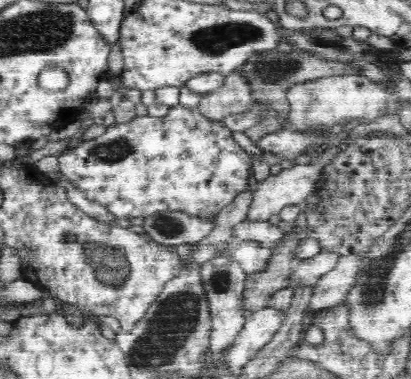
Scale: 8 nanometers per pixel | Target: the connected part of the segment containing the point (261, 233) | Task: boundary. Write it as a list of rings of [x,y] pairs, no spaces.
[[[268,220],[261,222],[241,221],[233,227],[234,237],[244,241],[254,241],[260,243],[262,247],[273,250],[278,247],[278,243],[288,234],[282,233],[277,225],[270,224]]]

